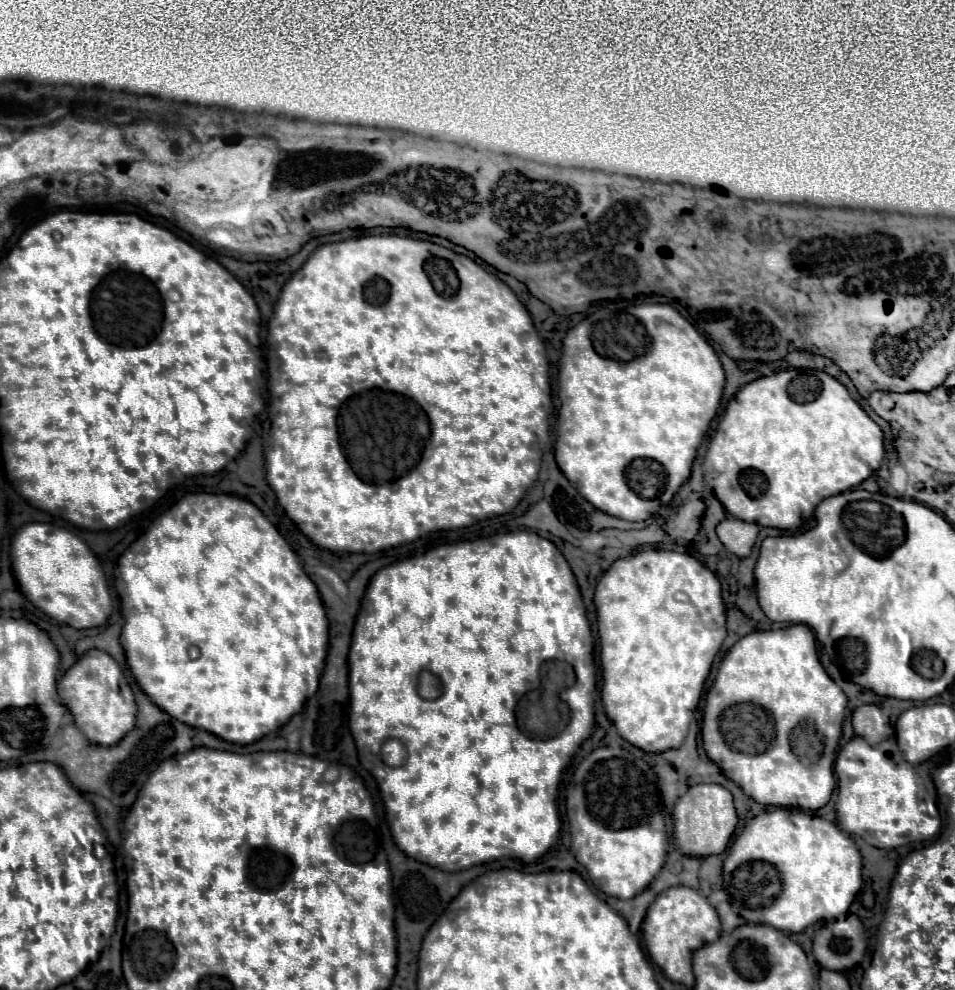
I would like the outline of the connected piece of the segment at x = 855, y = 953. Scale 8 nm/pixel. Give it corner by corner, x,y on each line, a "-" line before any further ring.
854,914
825,923
813,937
817,963
831,971
846,971
860,964
865,949
865,927

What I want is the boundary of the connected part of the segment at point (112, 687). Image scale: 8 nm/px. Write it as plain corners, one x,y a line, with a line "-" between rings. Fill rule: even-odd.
99,649
87,651
67,671
67,675
61,679
57,691
59,691
59,699
71,711
77,729
87,737
89,743
105,745
105,747
115,745
135,725
137,705
135,705
133,691
121,671
121,667
117,665
117,661

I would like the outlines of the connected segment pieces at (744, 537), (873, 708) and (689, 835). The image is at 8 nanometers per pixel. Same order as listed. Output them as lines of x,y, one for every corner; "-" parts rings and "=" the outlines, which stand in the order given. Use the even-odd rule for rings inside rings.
727,517
717,525
717,535
721,543
727,547
727,551
743,559
751,555
751,549
759,535
759,527
755,523
745,523
735,517
=
861,705
853,711
853,729
855,735
863,737
869,745
879,745
893,731
887,717
877,705
=
693,785
683,797
677,799
673,809
673,825
675,825
675,843
679,845
681,853
699,859
719,855
729,845
737,827
733,795
721,785

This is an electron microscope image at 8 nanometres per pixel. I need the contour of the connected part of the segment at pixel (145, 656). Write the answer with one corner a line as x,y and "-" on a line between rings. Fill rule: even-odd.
189,493
175,503
167,513
156,518
135,543
121,555
115,569
115,587
121,600
124,625
121,631
121,647
127,657
127,665
137,679
145,695
163,711
181,719
181,723
197,729
205,729
229,743
249,745
283,727
295,713
300,713
319,688
319,680
325,666
329,643
329,621
319,599
315,583
305,575
295,551
287,545
281,533
271,521
247,499
233,495

